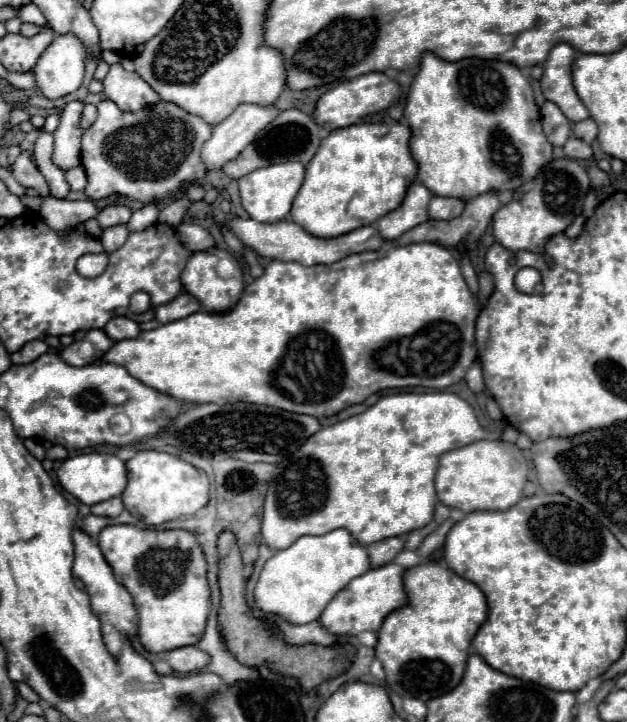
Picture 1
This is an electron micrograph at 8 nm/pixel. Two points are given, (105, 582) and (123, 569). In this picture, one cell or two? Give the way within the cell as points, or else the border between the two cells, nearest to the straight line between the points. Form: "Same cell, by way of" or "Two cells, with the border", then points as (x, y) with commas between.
Two cells, with the border (97, 540), (106, 561), (112, 566), (116, 579), (132, 595), (134, 607), (137, 611), (137, 636), (135, 638)

